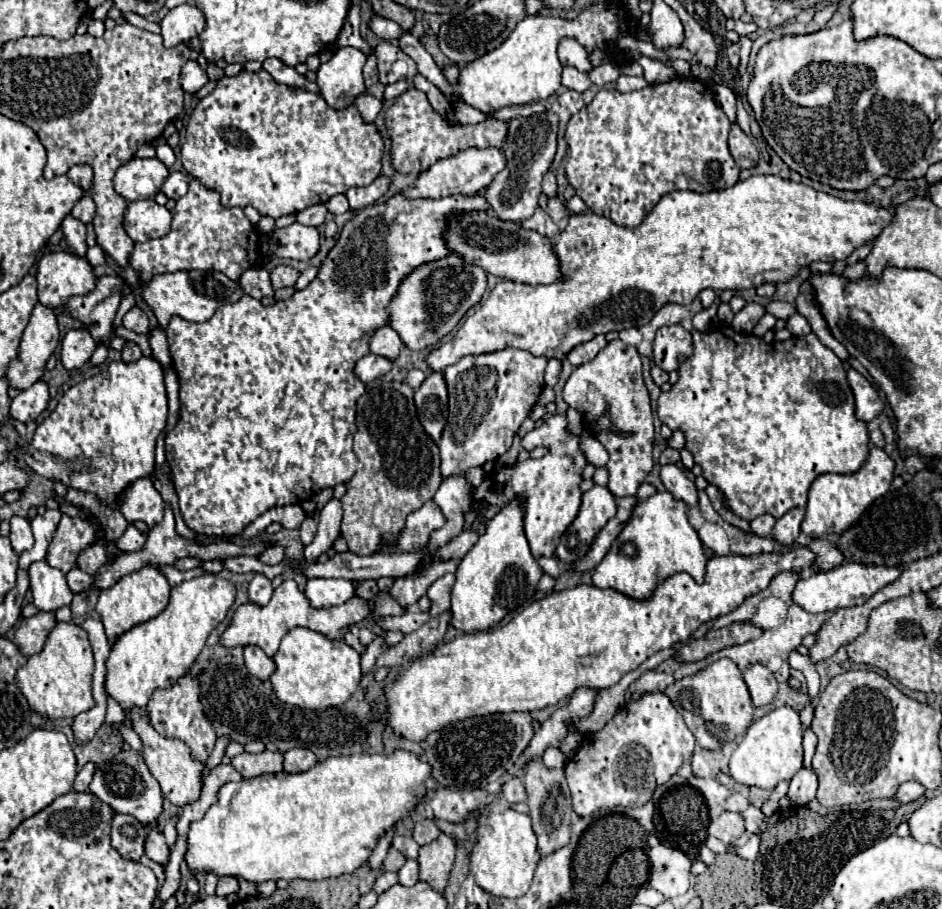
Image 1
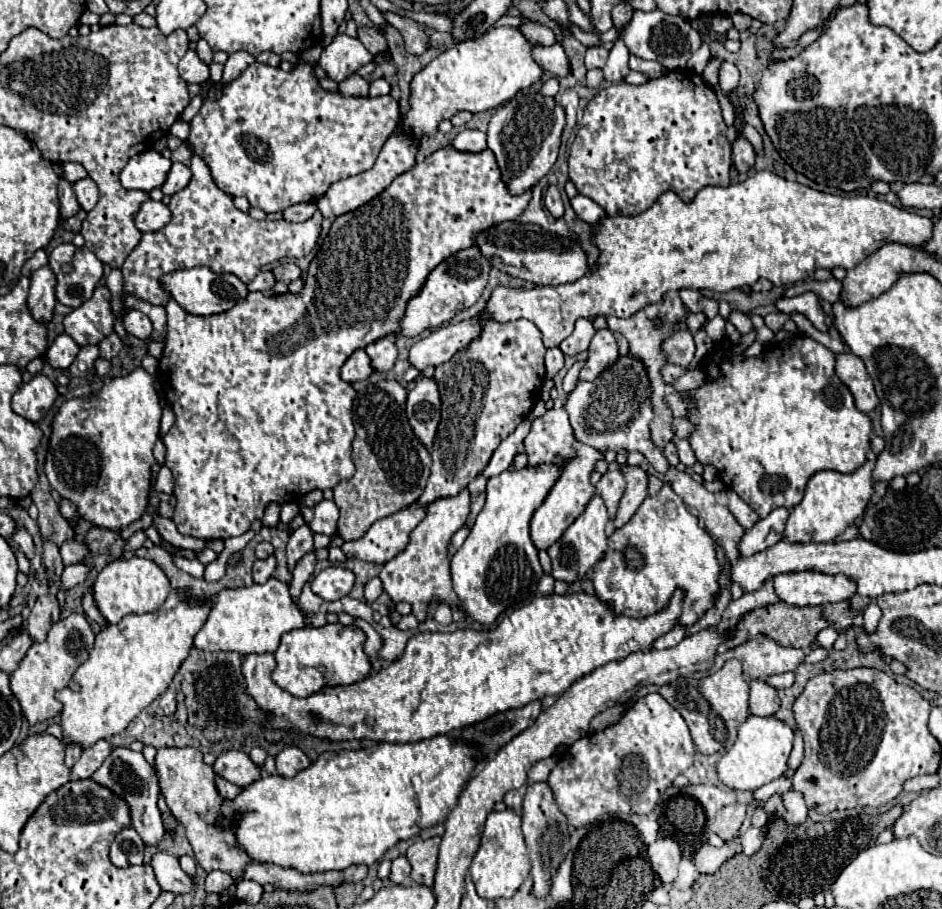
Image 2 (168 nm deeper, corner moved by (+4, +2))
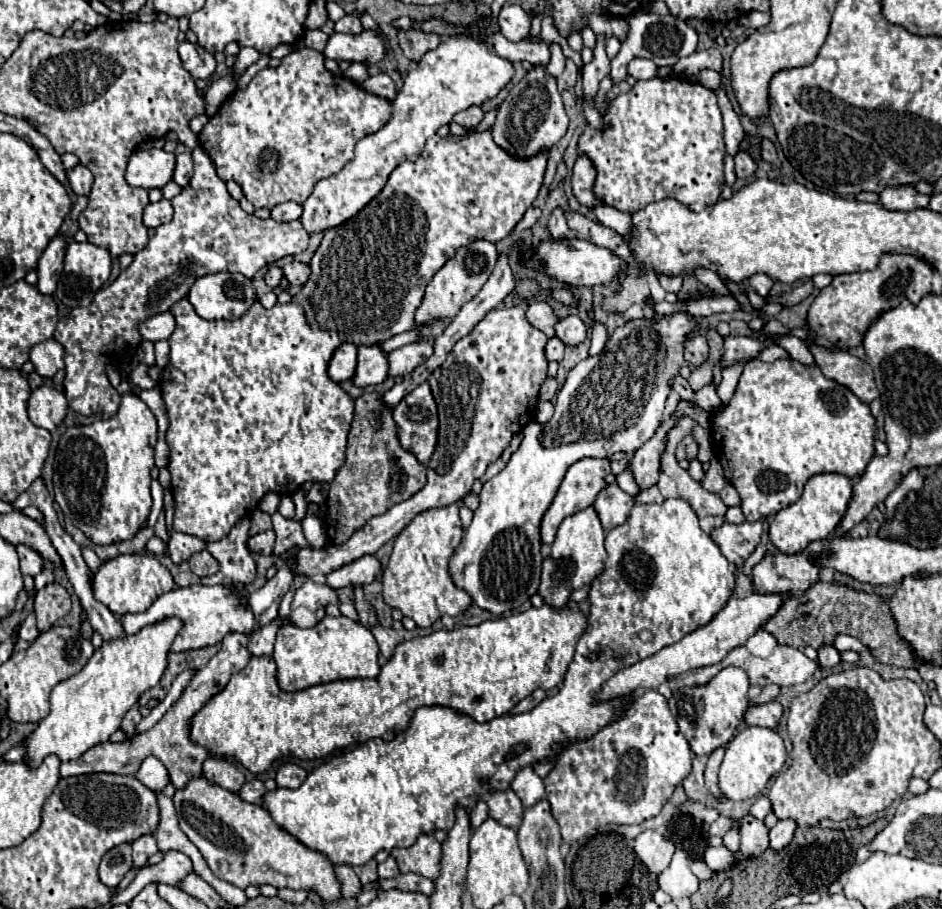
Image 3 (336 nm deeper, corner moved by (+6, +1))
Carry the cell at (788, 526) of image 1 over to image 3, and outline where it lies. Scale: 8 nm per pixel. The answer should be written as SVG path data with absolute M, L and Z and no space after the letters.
M762 520L742 522L742 524L722 524L720 528L712 528L712 540L722 550L728 562L734 562L738 568L744 566L748 556L756 550L762 536Z

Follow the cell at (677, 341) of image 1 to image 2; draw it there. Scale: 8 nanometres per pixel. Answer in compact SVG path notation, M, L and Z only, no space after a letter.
M676 329L674 333L668 335L662 349L664 349L664 357L668 357L668 363L688 367L690 361L694 359L696 345L694 345L694 337L688 329Z

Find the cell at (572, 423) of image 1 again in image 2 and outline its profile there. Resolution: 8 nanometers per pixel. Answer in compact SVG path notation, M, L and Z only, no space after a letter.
M578 361L568 373L566 373L566 377L564 377L564 393L566 393L566 397L574 391L574 387L576 387L576 379L578 379L578 373L580 373L580 367L584 365L584 361Z

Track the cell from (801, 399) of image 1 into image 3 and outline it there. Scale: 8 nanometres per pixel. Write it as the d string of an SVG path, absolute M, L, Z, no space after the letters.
M756 358L746 362L734 398L726 408L714 412L712 428L726 478L738 490L742 512L748 522L770 518L796 502L806 480L814 474L836 472L848 478L862 476L874 456L876 420L870 414L868 404L854 396L846 386L828 380L818 366L806 368L796 360L776 360L768 364Z

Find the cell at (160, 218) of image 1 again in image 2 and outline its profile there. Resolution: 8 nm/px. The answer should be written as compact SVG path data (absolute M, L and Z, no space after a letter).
M144 201L138 209L138 215L134 219L136 223L136 229L140 233L152 233L152 231L158 231L162 229L164 225L170 223L170 209L164 205L164 203L158 203L158 201Z

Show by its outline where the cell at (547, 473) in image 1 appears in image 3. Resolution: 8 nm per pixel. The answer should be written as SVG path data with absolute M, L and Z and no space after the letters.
M594 458L578 460L576 464L572 464L572 466L568 468L568 472L566 472L566 476L564 476L560 488L558 488L558 494L556 494L554 502L550 504L548 512L546 512L544 518L542 518L542 528L540 528L540 532L542 532L542 542L552 544L554 538L556 538L556 530L558 530L558 526L560 526L560 522L562 522L564 518L576 514L578 510L584 510L584 508L592 506L592 502L596 500L598 492L608 486L608 482L604 480L606 474L610 474L610 462L608 462L606 458L604 458L604 460L594 460Z

